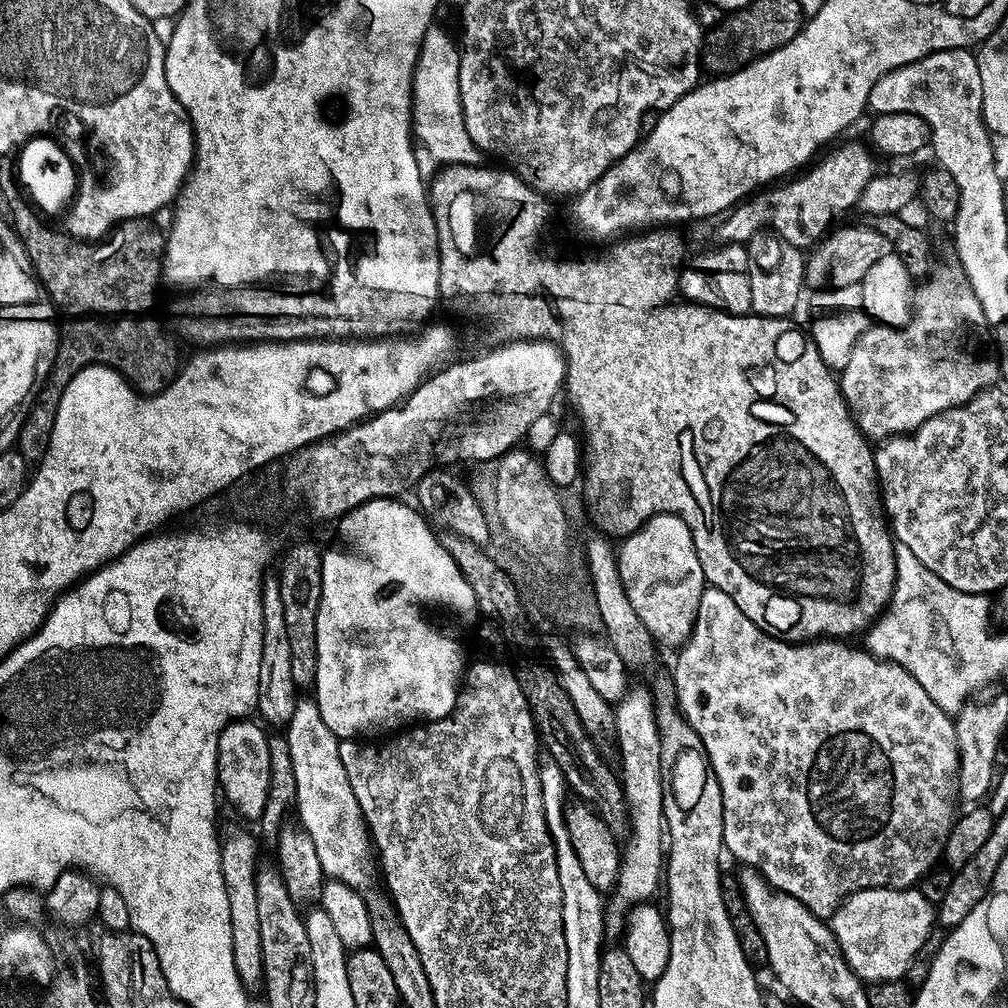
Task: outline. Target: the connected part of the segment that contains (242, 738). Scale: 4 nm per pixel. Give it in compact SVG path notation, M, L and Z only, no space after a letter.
M252 718L231 720L220 731L216 759L216 783L223 799L225 796L238 815L245 816L252 822L259 822L262 818L270 783L270 749L267 745L269 733L257 724Z

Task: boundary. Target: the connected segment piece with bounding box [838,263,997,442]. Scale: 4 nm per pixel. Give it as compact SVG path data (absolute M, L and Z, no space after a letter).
M952 263L933 267L930 275L915 285L907 324L890 328L887 324L877 323L860 335L838 379L852 419L869 441L880 442L889 436L914 432L939 412L964 404L982 389L997 383L996 364L984 353L984 332L980 327L985 324L984 311L970 282L962 269Z

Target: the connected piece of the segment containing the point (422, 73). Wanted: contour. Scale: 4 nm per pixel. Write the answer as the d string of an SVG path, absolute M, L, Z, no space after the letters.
M437 26L429 27L412 71L412 130L420 175L428 178L445 164L480 164L482 153L466 134L458 90L458 44Z

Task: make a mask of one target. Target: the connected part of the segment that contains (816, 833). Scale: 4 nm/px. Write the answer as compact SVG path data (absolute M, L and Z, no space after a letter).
M708 586L705 587L702 598L698 602L698 614L696 615L696 625L692 627L688 640L675 653L676 669L670 672L671 678L676 683L676 702L688 725L696 731L700 744L704 748L704 753L710 758L710 766L714 770L714 774L718 778L718 786L722 786L722 810L724 811L724 848L736 860L741 860L744 866L755 870L764 877L764 880L777 892L784 892L790 898L796 898L798 902L802 902L802 906L810 909L815 916L821 918L831 918L836 913L836 909L844 903L844 899L853 896L856 892L861 892L867 888L911 888L919 885L920 880L927 872L931 872L933 868L941 863L944 855L944 847L948 841L948 835L953 824L958 819L958 811L956 812L957 802L957 772L960 768L960 752L959 746L955 740L954 720L947 712L943 712L934 702L934 698L930 698L930 694L926 694L926 690L922 690L922 686L918 686L916 679L906 671L905 668L892 663L890 660L882 660L879 656L873 656L871 652L860 648L847 648L847 643L841 642L836 638L820 638L815 642L789 642L781 640L775 636L770 636L758 626L754 626L754 622L750 622L750 618L746 618L746 614L742 614L742 610L738 610L738 606L734 606L734 601L726 594L722 594L722 590Z

